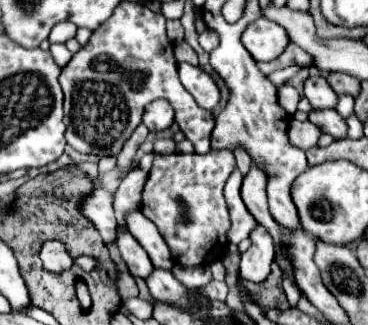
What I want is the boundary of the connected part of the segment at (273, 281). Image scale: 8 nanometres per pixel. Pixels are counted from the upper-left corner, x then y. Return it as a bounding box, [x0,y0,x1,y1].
[244,263,288,309]

